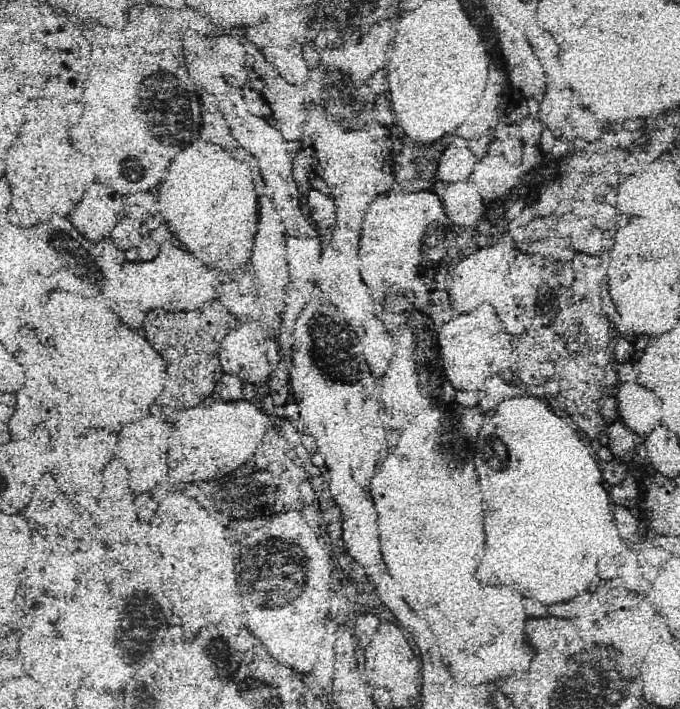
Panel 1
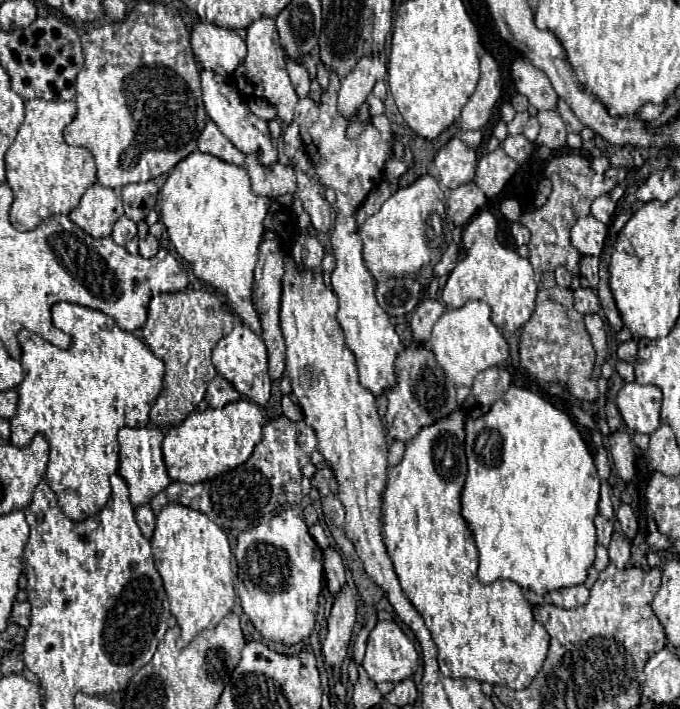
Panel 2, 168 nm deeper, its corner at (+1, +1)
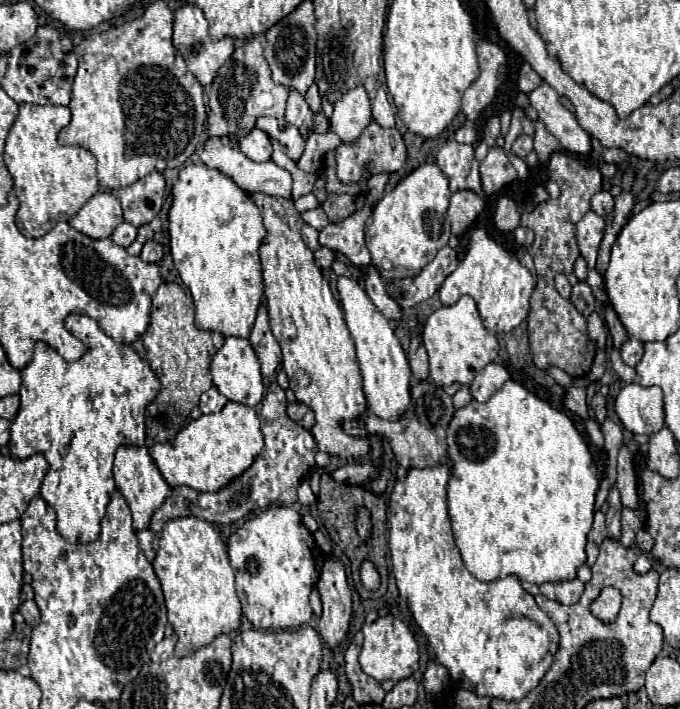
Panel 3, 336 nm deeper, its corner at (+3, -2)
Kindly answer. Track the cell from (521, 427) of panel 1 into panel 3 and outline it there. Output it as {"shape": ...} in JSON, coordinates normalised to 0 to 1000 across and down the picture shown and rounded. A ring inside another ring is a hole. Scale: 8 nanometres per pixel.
{"shape":[[[746,536],[740,547],[731,556],[725,556],[716,567],[693,564],[687,573],[669,578],[657,604],[657,640],[663,649],[663,674],[657,685],[657,700],[660,700],[660,728],[666,739],[666,756],[687,804],[701,818],[722,821],[740,812],[760,812],[763,818],[799,824],[799,821],[816,821],[816,818],[843,818],[849,812],[849,801],[860,793],[860,767],[872,739],[872,711],[875,711],[875,697],[881,688],[881,674],[878,674],[878,660],[872,654],[862,621],[857,621],[857,615],[849,609],[840,590],[831,581],[807,573],[804,567],[799,567],[785,554],[772,550],[757,536]]]}

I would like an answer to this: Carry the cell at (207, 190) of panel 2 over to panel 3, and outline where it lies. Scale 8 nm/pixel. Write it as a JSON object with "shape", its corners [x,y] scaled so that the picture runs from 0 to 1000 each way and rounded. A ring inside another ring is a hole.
{"shape":[[[278,231],[269,234],[260,254],[254,257],[254,291],[249,296],[249,344],[251,344],[251,358],[254,358],[254,370],[257,378],[263,384],[263,392],[269,395],[269,401],[281,409],[284,426],[287,426],[287,460],[296,465],[322,465],[328,474],[351,474],[351,477],[366,477],[378,437],[387,426],[387,392],[384,392],[384,370],[381,370],[381,350],[390,341],[390,319],[387,319],[387,307],[381,293],[369,285],[366,274],[360,268],[354,268],[337,248],[331,248],[328,243],[307,237],[301,231]]]}

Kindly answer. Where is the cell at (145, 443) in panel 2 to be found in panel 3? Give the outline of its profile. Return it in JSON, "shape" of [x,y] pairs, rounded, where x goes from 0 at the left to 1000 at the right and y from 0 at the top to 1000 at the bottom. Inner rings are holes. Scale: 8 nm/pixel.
{"shape":[[[178,629],[169,640],[169,652],[166,652],[166,674],[169,674],[169,685],[172,685],[172,694],[184,702],[193,725],[196,725],[196,745],[204,750],[204,748],[213,748],[222,736],[222,728],[225,722],[249,702],[251,697],[251,688],[249,683],[240,677],[237,666],[231,663],[225,646],[219,643],[219,635],[210,629],[210,632],[201,632],[201,629]]]}

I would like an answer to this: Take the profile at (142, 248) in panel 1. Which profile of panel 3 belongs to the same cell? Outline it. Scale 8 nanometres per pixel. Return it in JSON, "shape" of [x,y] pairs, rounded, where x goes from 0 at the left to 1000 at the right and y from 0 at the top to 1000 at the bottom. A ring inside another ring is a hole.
{"shape":[[[219,339],[219,341],[210,344],[210,353],[207,353],[207,367],[210,370],[231,372],[237,364],[240,364],[240,347],[237,344],[231,344],[228,339]]]}

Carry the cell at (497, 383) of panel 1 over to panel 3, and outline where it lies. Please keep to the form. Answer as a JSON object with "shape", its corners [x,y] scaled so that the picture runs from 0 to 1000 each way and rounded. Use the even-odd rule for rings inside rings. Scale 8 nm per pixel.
{"shape":[[[716,513],[710,519],[710,525],[704,525],[699,530],[699,536],[693,539],[693,556],[699,564],[719,564],[728,553],[734,553],[734,547],[743,542],[743,536],[749,533],[749,525],[734,516],[734,513]]]}

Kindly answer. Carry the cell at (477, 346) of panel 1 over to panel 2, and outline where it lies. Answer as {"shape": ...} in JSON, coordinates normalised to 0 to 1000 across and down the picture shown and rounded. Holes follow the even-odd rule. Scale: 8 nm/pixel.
{"shape":[[[690,425],[675,436],[651,441],[651,447],[637,461],[634,495],[640,498],[643,512],[651,520],[657,537],[663,537],[669,546],[693,546],[701,526],[713,523],[716,518],[737,515],[746,506],[749,484],[722,453],[722,433],[710,425]]]}

